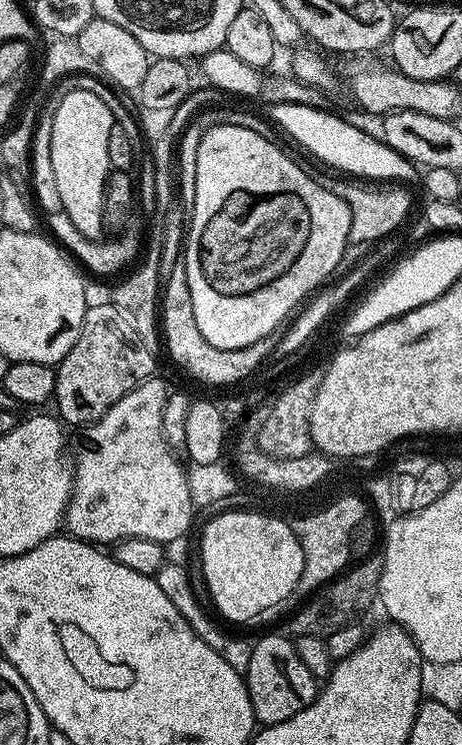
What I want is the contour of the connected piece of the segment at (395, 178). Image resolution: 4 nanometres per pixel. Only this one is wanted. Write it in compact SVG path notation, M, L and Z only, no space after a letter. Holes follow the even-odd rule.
M271 104L267 107L267 119L277 125L281 131L290 134L309 155L330 166L333 171L360 180L374 182L410 182L418 178L417 165L398 154L379 137L364 132L352 123L334 115L331 111L301 104ZM417 172L417 176L416 176Z

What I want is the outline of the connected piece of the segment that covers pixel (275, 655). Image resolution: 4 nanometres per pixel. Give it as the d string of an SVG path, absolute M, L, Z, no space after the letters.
M287 635L284 636L264 636L260 641L255 641L250 654L250 666L242 674L248 686L257 725L260 726L286 722L316 701L317 678L310 674L302 658L298 658L295 643Z

